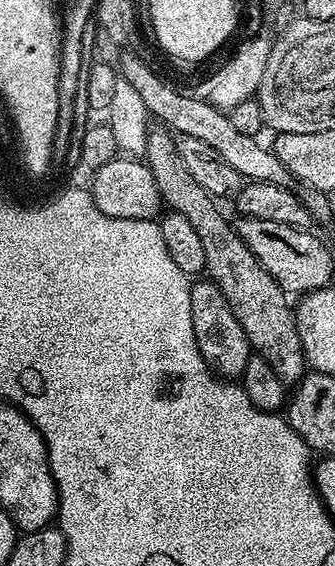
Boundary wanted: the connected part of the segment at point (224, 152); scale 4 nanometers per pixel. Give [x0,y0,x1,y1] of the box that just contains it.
[133,63,294,188]

